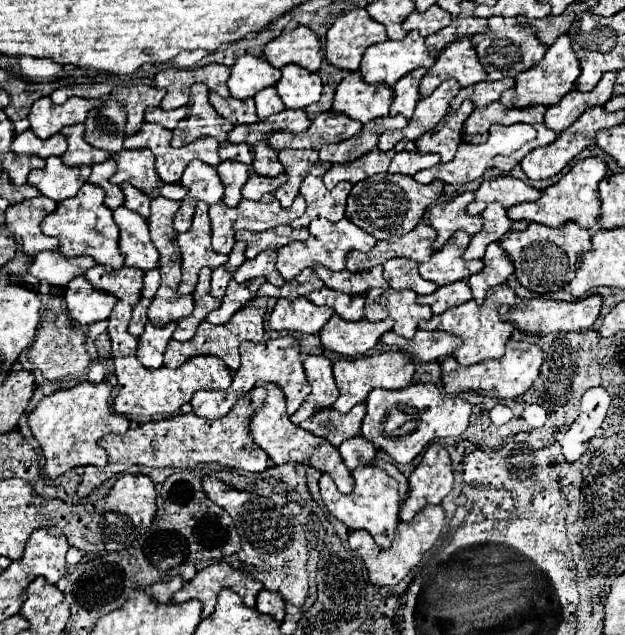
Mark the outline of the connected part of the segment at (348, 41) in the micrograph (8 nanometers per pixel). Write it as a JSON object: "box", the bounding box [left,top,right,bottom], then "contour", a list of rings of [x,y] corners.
{"box":[326,8,388,70],"contour":[[[366,8],[340,16],[326,34],[326,60],[342,70],[358,70],[368,46],[388,40],[384,24],[370,18]]]}

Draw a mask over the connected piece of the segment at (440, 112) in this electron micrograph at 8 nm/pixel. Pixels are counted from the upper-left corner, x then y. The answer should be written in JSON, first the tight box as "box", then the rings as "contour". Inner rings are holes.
{"box":[378,80,462,152],"contour":[[[446,80],[446,84],[440,84],[432,96],[420,98],[408,126],[404,130],[386,130],[380,136],[378,148],[386,152],[386,150],[392,150],[400,140],[416,142],[422,134],[434,130],[434,126],[450,112],[450,102],[460,92],[460,88],[462,86],[456,80]]]}

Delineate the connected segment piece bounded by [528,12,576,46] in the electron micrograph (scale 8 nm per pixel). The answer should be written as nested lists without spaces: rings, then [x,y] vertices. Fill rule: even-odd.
[[[564,12],[562,16],[548,16],[548,18],[542,18],[542,20],[528,20],[536,30],[538,30],[538,38],[542,38],[544,44],[554,44],[558,36],[566,34],[574,22],[574,16],[572,12]]]

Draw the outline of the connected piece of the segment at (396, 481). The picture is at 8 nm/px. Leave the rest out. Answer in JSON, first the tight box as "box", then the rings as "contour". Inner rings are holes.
{"box":[320,466,408,548],"contour":[[[360,466],[354,470],[354,480],[356,480],[354,492],[352,494],[340,494],[334,480],[328,474],[322,474],[320,494],[324,498],[326,508],[330,510],[332,516],[342,520],[352,530],[366,530],[372,534],[372,538],[376,540],[378,546],[390,548],[396,526],[400,522],[398,510],[400,510],[400,506],[406,498],[406,492],[408,492],[406,476],[402,472],[398,472],[396,468],[386,470],[386,468],[378,468],[378,466]]]}

